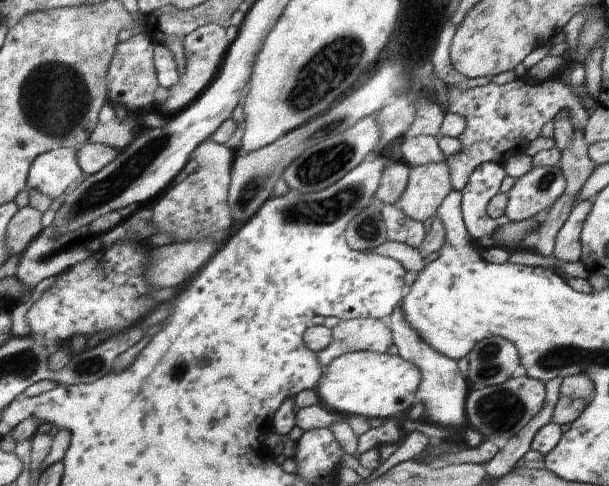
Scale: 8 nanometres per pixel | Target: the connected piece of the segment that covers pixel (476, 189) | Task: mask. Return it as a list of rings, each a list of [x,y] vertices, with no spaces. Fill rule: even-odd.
[[[483,162],[471,172],[462,194],[462,217],[465,226],[475,240],[490,243],[502,220],[491,218],[486,211],[490,197],[499,193],[507,176],[504,166],[495,162]]]

